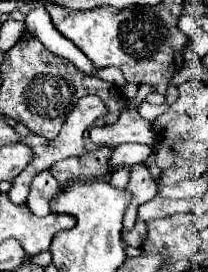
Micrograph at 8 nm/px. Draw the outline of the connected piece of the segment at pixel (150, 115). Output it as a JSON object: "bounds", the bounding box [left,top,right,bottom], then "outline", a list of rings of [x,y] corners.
{"bounds":[138,100,169,121],"outline":[[[144,100],[138,108],[139,113],[145,117],[145,119],[149,119],[149,121],[153,121],[155,117],[165,113],[169,109],[169,106],[166,104],[160,105],[152,105],[149,104],[146,100]]]}

